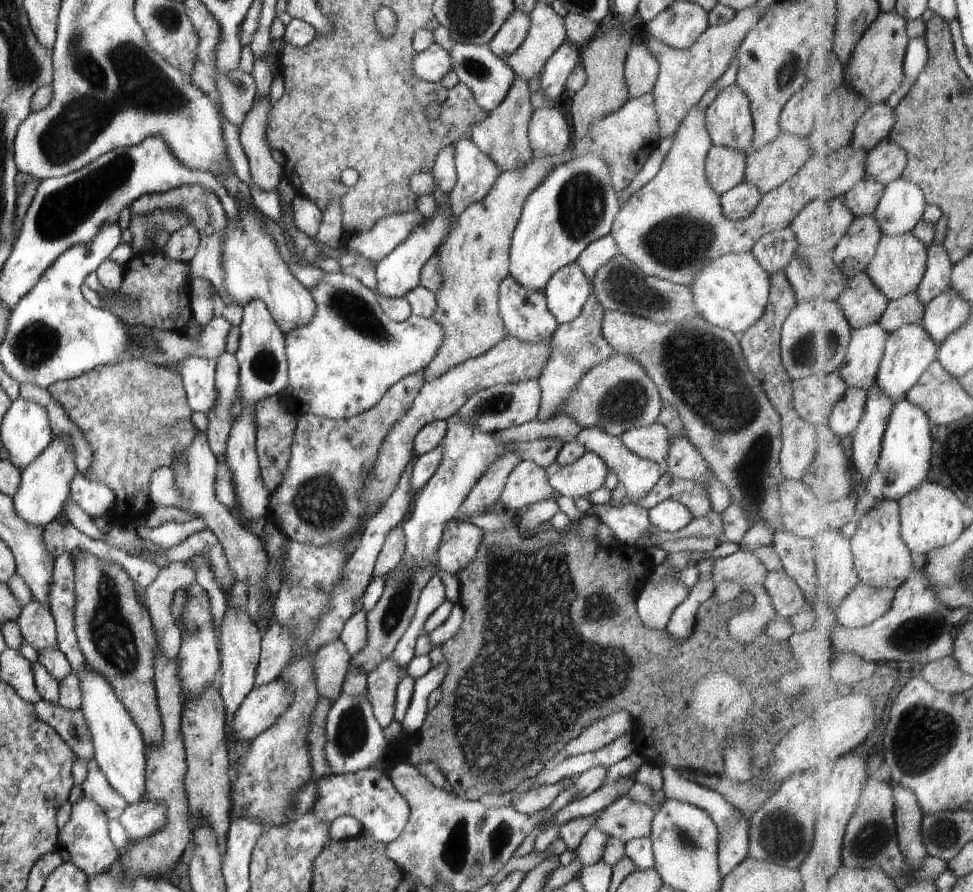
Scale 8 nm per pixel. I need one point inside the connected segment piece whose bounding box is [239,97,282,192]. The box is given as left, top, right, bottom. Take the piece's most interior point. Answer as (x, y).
(266, 174)

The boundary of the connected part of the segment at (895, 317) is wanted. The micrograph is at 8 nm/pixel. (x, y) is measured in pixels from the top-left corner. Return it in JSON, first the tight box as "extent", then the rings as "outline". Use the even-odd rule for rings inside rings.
{"extent":[881,293,927,334],"outline":[[[912,293],[888,303],[888,310],[882,316],[881,325],[892,334],[903,326],[922,323],[926,311],[927,306],[919,294]]]}

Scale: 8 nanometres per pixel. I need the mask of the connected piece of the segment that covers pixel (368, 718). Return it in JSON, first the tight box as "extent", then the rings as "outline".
{"extent":[324,694,388,775],"outline":[[[340,694],[326,717],[326,738],[324,756],[327,772],[330,775],[355,773],[364,769],[387,766],[388,743],[383,728],[375,719],[369,697],[352,698]]]}

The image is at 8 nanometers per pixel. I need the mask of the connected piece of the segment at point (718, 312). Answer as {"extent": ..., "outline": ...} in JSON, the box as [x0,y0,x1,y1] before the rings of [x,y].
{"extent":[689,253,771,336],"outline":[[[728,253],[703,264],[689,286],[697,314],[715,327],[733,332],[739,336],[758,322],[770,296],[771,276],[758,264],[752,253]]]}

